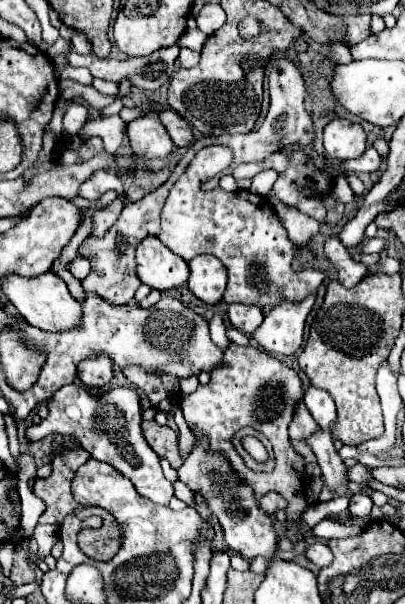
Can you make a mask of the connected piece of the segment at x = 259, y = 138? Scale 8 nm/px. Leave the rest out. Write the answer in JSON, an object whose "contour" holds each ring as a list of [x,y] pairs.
{"contour":[[[278,59],[276,67],[270,69],[270,73],[268,73],[268,85],[270,85],[270,109],[268,109],[268,115],[266,115],[262,127],[258,127],[250,133],[220,135],[220,137],[210,139],[210,143],[228,145],[234,151],[232,165],[225,169],[221,176],[231,175],[233,169],[240,163],[262,163],[272,153],[278,153],[278,151],[284,151],[290,147],[304,147],[306,149],[306,147],[314,145],[316,127],[304,109],[306,89],[304,89],[304,79],[302,79],[298,67],[294,63],[290,63],[288,59]]]}

